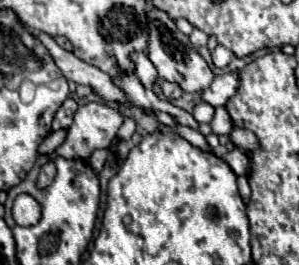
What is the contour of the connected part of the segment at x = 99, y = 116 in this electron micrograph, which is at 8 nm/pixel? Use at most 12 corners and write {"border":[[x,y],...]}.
{"border":[[82,105],[56,155],[88,161],[114,141],[124,115]]}

